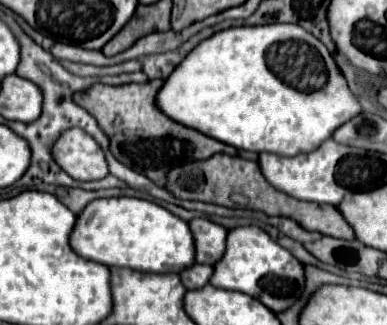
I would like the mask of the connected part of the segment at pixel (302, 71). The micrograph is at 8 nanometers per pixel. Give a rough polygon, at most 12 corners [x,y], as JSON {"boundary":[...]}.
{"boundary":[[292,23],[200,41],[156,105],[236,149],[320,147],[362,111]]}

